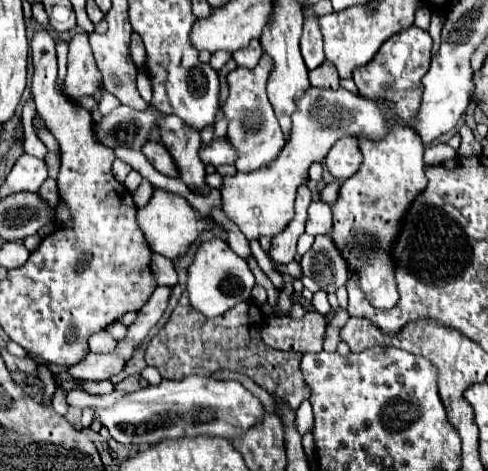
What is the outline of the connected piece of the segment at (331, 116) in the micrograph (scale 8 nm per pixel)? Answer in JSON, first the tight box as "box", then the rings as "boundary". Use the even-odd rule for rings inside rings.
{"box":[222,88,388,240],"boundary":[[[314,88],[306,90],[302,100],[292,114],[290,138],[286,138],[282,152],[270,166],[262,166],[262,170],[254,170],[250,174],[236,172],[234,176],[222,178],[222,212],[234,224],[238,224],[240,232],[248,240],[260,240],[262,236],[274,238],[278,236],[294,216],[294,198],[296,190],[308,180],[308,168],[314,162],[322,162],[328,150],[334,146],[338,138],[344,136],[364,136],[370,140],[382,140],[388,134],[388,122],[384,112],[374,100],[352,94],[344,88],[324,90]]]}

